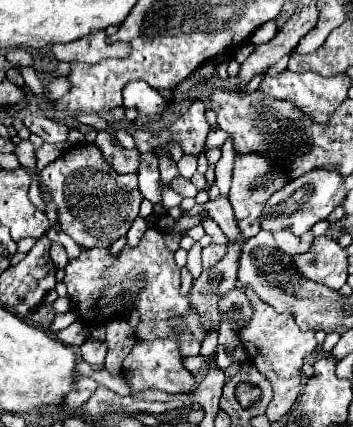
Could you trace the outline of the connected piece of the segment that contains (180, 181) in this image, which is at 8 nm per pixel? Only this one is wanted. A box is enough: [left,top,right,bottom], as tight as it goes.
[170,176,196,198]

